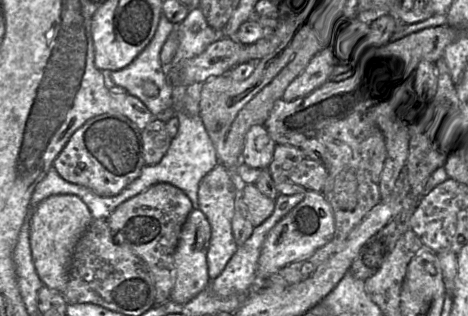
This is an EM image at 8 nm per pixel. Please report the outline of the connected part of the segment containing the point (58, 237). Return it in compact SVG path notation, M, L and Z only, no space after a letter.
M51 195L34 209L30 224L30 247L37 274L46 287L63 292L77 242L93 218L86 204L76 195Z

